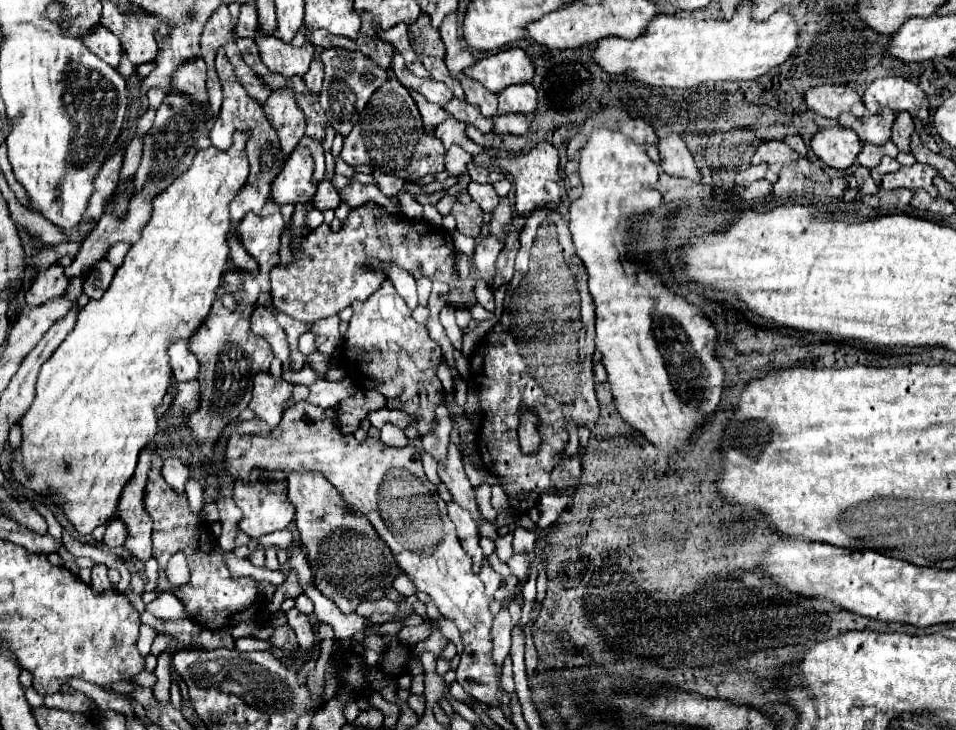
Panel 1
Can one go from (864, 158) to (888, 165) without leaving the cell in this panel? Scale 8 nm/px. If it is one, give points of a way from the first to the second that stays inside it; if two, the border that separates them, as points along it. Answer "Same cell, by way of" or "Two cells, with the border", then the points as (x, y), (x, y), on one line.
Two cells, with the border (870, 170), (873, 170), (881, 162), (881, 159), (885, 155), (890, 155), (891, 157), (897, 158)

